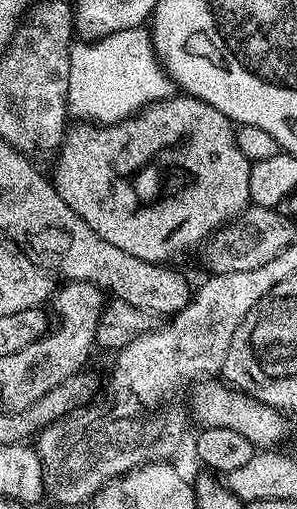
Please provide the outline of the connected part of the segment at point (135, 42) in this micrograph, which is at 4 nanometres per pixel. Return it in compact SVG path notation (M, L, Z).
M148 28L115 31L106 37L74 40L69 49L71 71L67 75L67 113L81 123L115 125L157 101L174 96L175 82L158 57Z

